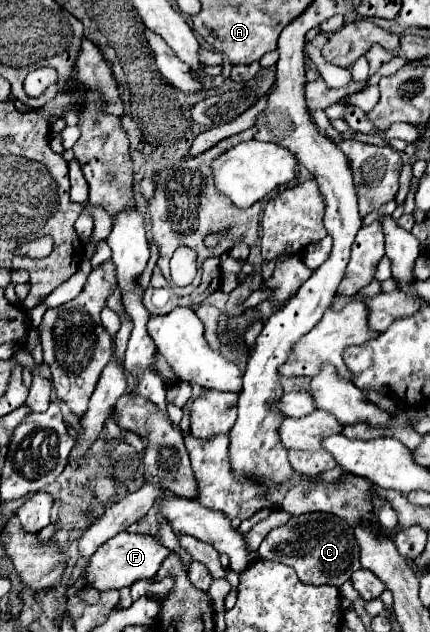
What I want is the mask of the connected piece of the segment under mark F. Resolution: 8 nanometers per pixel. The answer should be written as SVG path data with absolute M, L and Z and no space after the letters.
M122 532L108 542L104 542L90 558L84 570L84 586L94 588L98 592L106 590L120 590L124 586L130 586L136 580L142 578L154 578L160 564L170 552L152 536L142 536L142 534L132 534L132 532Z

